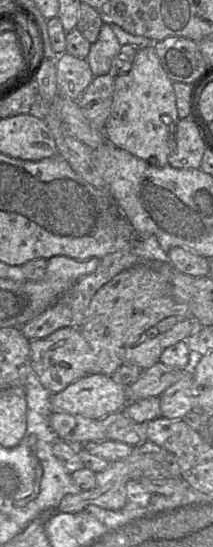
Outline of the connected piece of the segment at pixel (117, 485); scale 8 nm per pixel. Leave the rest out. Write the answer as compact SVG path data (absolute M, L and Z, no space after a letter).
M146 441L133 447L129 456L121 460L111 462L102 472L95 473L96 483L93 489L82 491L79 494L68 494L63 497L58 506L59 512L78 513L88 505L95 505L107 510L119 510L127 504L126 483L131 479L141 477L151 479L179 478L181 471L176 457L166 449L155 443Z

